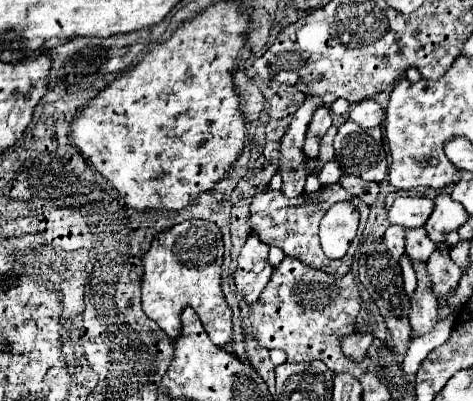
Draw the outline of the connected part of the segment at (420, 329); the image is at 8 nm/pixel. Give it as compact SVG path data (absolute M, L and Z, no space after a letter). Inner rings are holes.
M410 260L412 268L418 276L418 288L416 294L412 298L412 308L410 308L410 326L412 330L422 336L426 332L430 332L436 324L438 318L438 300L432 292L432 280L430 274L426 270L426 262L420 260Z

